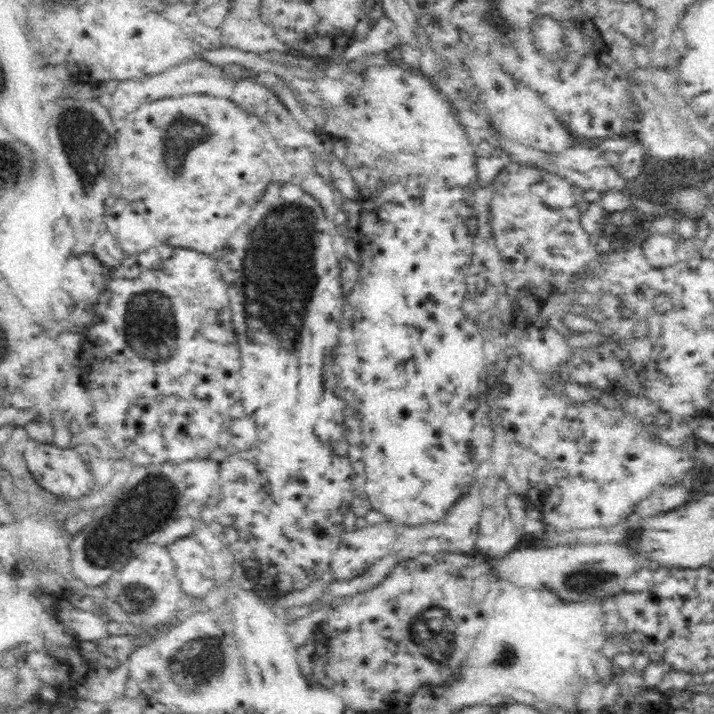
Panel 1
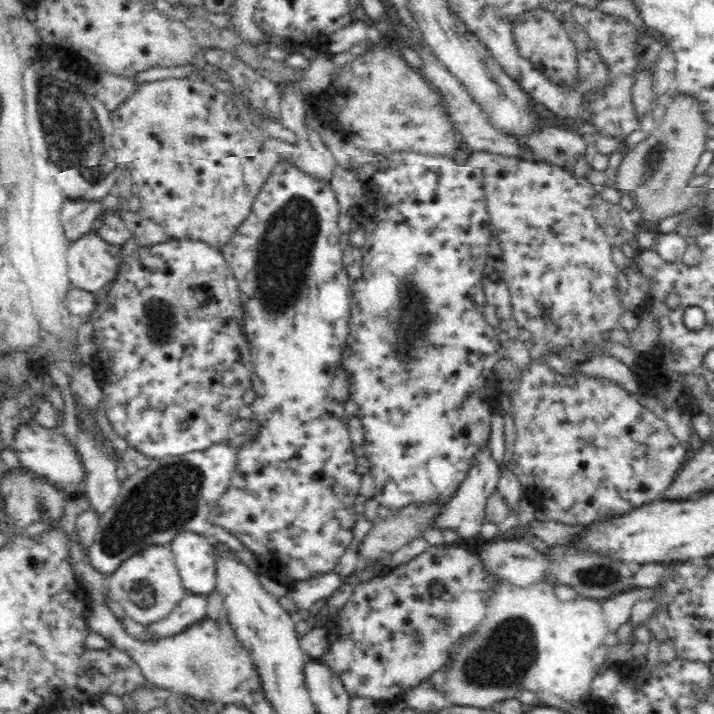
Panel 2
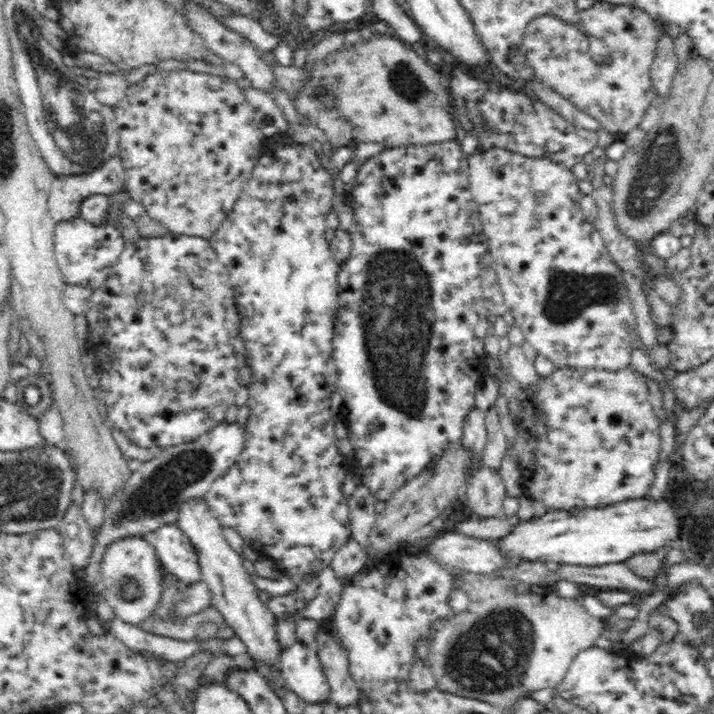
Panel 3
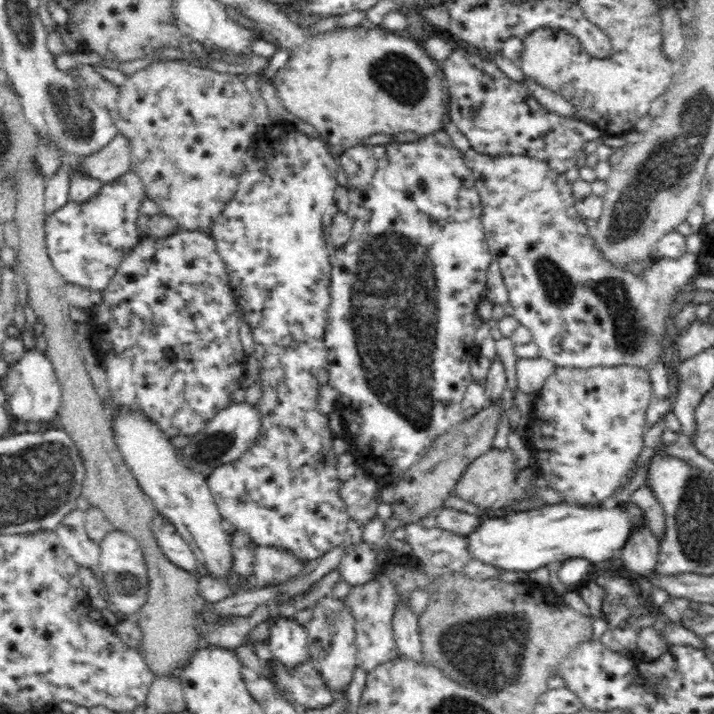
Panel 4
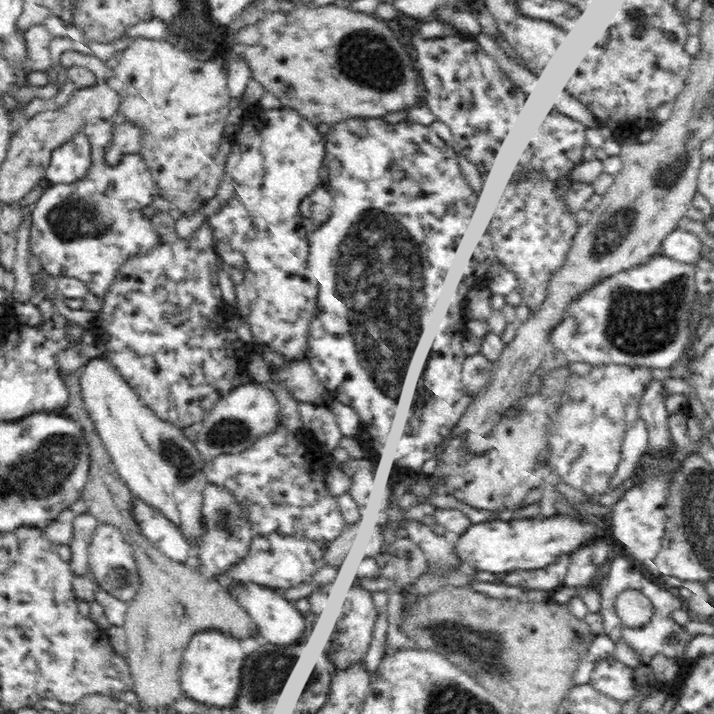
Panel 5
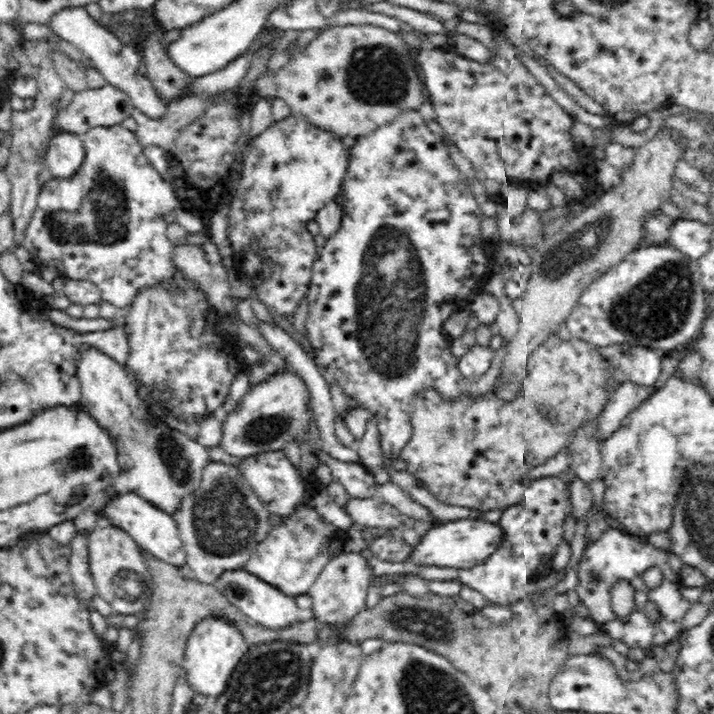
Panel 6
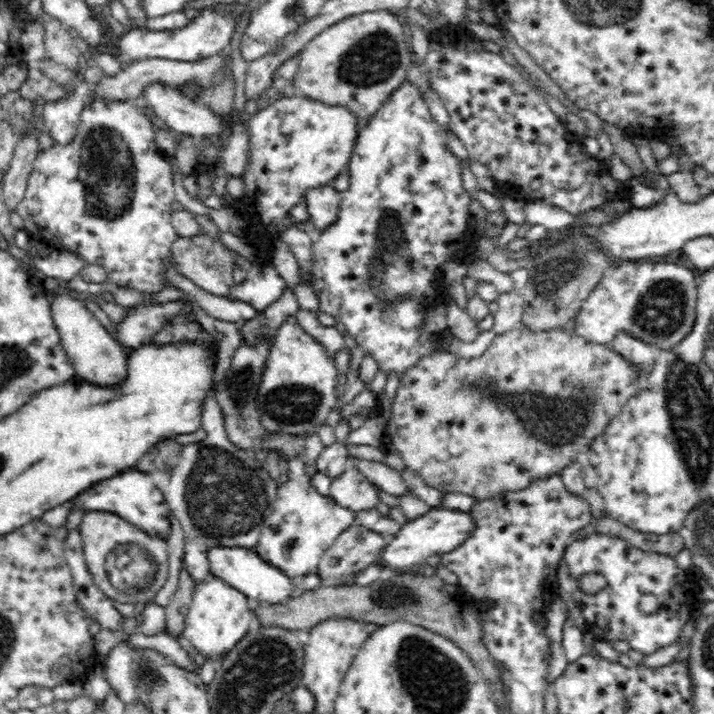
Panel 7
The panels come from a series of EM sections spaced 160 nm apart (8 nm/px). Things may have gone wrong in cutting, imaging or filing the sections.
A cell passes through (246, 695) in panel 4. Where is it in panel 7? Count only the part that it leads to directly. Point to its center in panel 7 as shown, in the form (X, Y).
(218, 618)

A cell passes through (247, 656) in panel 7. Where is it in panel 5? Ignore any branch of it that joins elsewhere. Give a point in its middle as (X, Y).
(275, 679)

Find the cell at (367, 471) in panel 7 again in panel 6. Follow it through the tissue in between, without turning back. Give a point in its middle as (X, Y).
(390, 492)

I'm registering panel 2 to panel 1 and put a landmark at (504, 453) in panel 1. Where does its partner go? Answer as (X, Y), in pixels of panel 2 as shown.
(513, 453)

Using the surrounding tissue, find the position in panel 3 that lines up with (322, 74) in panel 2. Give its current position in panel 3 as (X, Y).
(331, 74)

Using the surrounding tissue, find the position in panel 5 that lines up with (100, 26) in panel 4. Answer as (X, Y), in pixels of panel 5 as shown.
(83, 16)

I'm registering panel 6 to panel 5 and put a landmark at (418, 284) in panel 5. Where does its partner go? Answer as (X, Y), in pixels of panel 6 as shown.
(429, 303)

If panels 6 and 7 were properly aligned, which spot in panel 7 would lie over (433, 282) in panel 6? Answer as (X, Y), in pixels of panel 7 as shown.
(434, 271)

